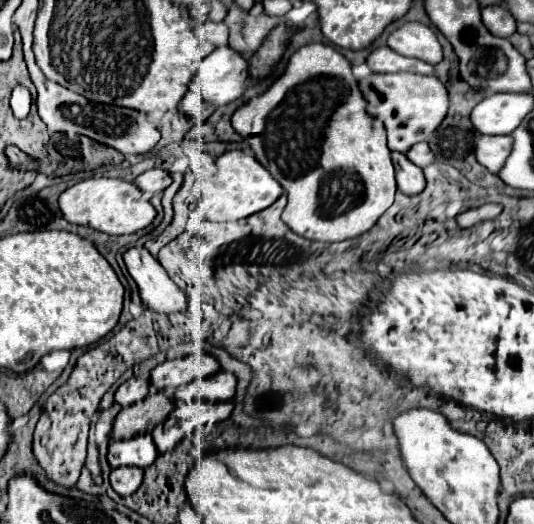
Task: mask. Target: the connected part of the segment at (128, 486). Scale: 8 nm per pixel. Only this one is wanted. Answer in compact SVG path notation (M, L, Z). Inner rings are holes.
M122 468L122 470L112 470L110 474L110 484L112 488L124 498L134 494L140 484L142 484L142 470L140 468Z

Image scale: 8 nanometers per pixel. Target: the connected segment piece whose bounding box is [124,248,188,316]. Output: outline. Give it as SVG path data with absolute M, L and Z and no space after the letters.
M130 248L124 254L126 268L140 288L142 304L156 314L184 312L188 306L186 292L166 274L160 262L144 248Z

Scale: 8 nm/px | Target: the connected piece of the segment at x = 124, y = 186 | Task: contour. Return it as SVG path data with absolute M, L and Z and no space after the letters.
M88 178L60 194L60 210L68 222L82 224L106 234L134 234L150 226L156 218L154 206L142 196L136 184L118 178Z

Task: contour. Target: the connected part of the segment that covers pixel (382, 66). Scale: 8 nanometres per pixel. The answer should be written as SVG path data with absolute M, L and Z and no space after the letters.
M390 48L374 50L368 56L366 64L374 74L394 74L394 72L416 72L416 74L422 74L422 76L432 76L434 74L434 66L430 66L422 60L400 56Z

